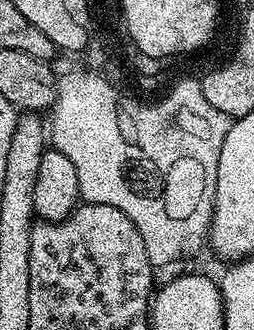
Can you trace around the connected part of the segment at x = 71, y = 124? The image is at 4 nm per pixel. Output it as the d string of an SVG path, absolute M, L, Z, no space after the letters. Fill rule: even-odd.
M82 69L71 70L58 79L59 92L49 111L50 145L69 156L73 168L77 168L80 199L109 204L125 212L137 232L141 232L141 240L145 240L145 252L149 252L152 267L167 266L202 246L204 249L215 207L217 160L221 160L221 144L225 144L232 118L225 112L217 112L217 108L205 100L198 77L181 79L168 98L150 106L127 94L119 94L110 77L94 69Z

